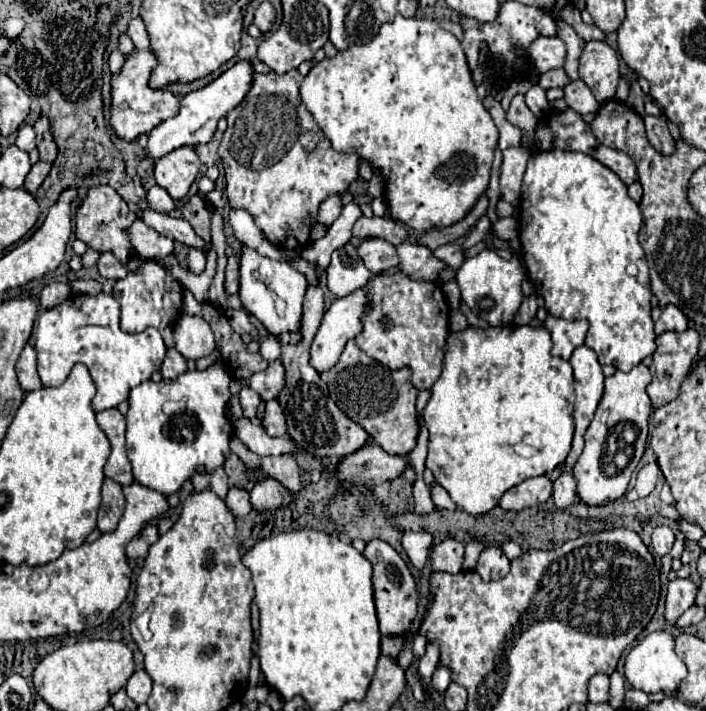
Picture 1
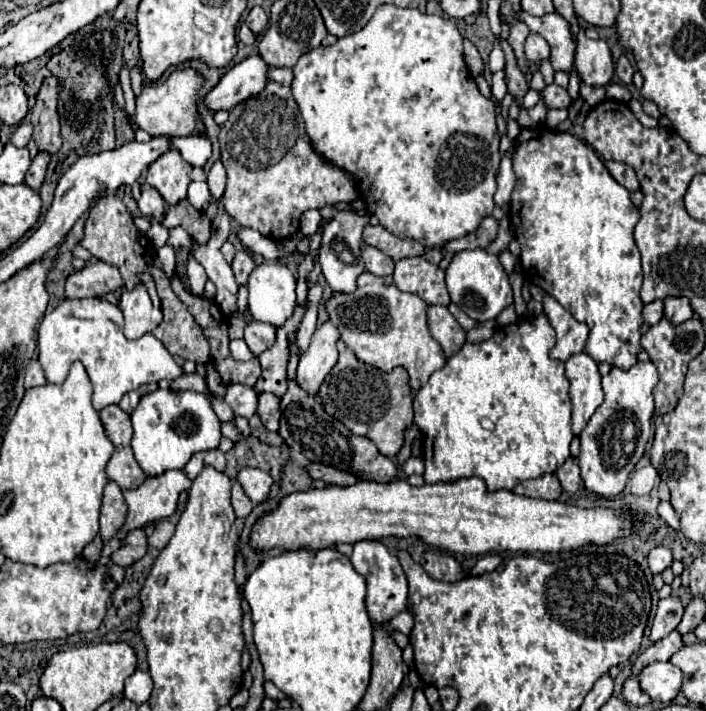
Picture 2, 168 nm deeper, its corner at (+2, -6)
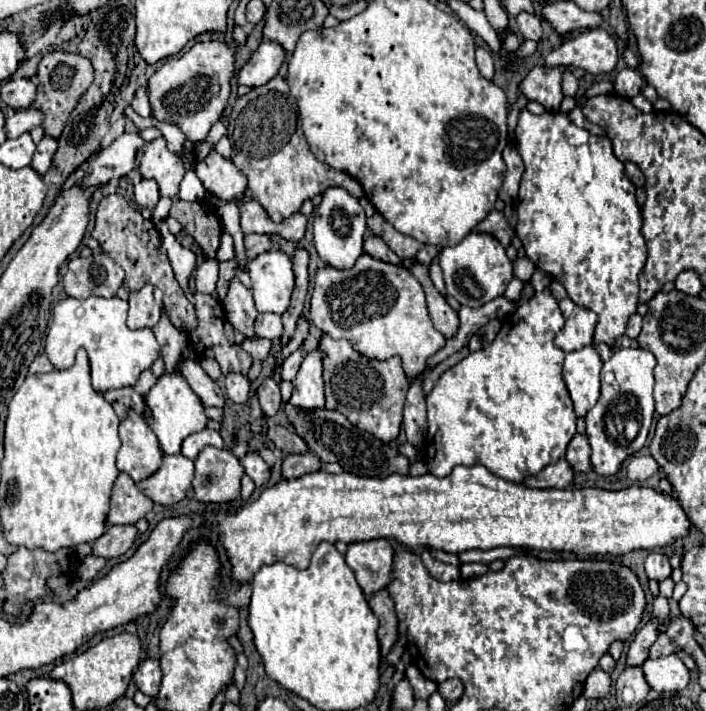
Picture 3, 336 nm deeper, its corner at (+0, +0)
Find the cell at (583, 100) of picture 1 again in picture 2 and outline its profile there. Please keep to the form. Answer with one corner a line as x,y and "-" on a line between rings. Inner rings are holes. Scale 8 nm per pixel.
556,84
544,86
540,96
542,96
542,102
546,104
546,108
568,108
570,106
568,92

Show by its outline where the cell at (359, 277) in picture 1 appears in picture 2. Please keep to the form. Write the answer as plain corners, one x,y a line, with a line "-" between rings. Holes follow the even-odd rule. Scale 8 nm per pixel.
352,210
350,212
336,212
332,216
332,220
324,226
318,260
322,266
322,274
334,292
356,290
356,278
364,272
364,262
360,256
360,242
362,242
364,226
366,226
366,218
358,216

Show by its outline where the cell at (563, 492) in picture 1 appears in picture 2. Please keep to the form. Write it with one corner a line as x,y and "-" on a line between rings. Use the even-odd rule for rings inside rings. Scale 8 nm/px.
570,456
558,470
556,470
556,476
560,478
562,482
562,488
570,494
578,492
580,484
582,484
582,478
580,478
580,466
578,466
578,458

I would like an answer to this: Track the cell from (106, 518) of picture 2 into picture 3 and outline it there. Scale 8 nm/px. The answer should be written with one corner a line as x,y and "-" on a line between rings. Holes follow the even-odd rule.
124,472
114,482
112,498
110,498
110,512
108,512
108,526
116,524
136,524
140,518
144,518
152,510
152,500
146,498
132,478

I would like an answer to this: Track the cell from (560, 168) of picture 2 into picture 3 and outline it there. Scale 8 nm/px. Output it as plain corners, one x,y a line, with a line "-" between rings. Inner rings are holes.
522,110
520,112
520,118
518,118
518,126
516,126
516,148
520,152
522,148
522,160
524,160
524,176
522,176
522,182
520,182
520,194
518,194
518,224
516,224
516,234
518,238
522,240
524,248
526,248
526,256
536,264
536,268
548,272
554,280
558,280
566,292
568,292
568,298
574,300
574,304
578,306
584,306
588,310
592,310
596,316
598,316
598,324
596,324
596,332
594,332
594,344
608,344
610,348
614,348
616,340
620,336
626,334
626,324
628,324
628,318
632,314
636,314
636,308
638,308
638,276
646,264
646,244
644,244
644,238
642,238
642,232
640,232
640,226
642,226
642,214
640,214
640,206
636,202
636,188
634,184
624,176
624,170
622,170
622,162
618,162
612,154
612,144
606,136
594,136
590,134
588,130
584,128
578,128
576,124
572,124
568,120
566,114
552,114
552,112
544,112
540,116
536,114
530,114
528,110

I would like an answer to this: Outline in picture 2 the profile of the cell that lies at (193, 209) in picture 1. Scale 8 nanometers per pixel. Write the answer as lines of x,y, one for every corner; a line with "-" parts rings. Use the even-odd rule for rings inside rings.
188,200
170,206
164,216
164,226
182,226
198,244
206,244
210,238
210,220
204,212
196,210

